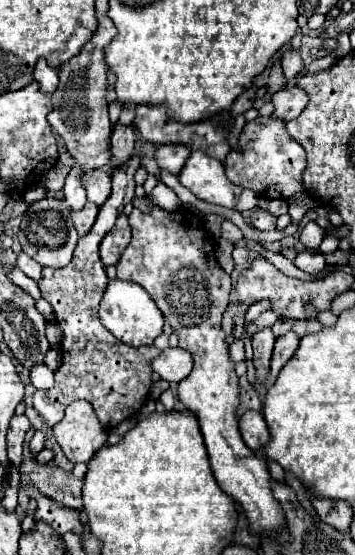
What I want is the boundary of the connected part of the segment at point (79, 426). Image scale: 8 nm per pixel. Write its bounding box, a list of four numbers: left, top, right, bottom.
[52,403,106,463]

